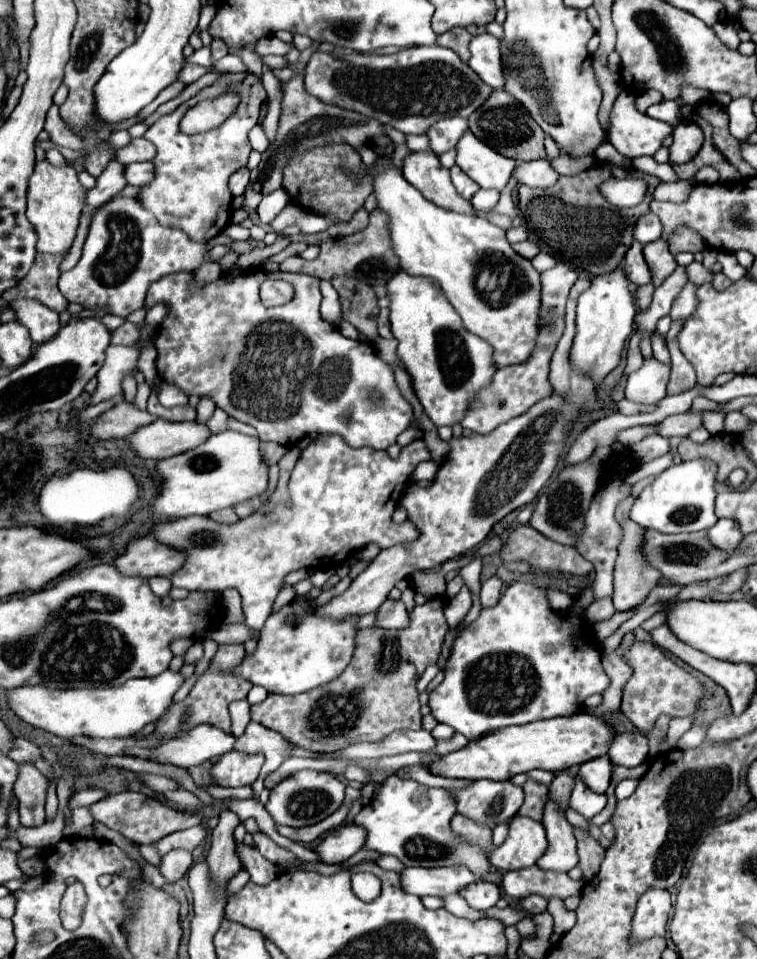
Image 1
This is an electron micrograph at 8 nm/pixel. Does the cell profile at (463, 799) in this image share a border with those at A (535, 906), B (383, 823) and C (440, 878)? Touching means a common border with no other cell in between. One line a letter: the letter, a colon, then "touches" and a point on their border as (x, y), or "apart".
A: apart
B: touches (454, 800)
C: apart

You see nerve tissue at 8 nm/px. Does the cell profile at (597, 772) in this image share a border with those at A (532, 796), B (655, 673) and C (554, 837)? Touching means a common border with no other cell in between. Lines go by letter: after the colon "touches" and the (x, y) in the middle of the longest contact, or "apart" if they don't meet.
A: apart
B: apart
C: apart

